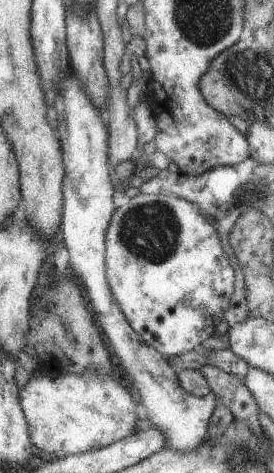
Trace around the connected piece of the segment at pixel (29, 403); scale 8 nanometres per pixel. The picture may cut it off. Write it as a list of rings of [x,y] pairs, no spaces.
[[[87,371],[83,375],[31,376],[18,394],[35,447],[63,457],[98,450],[133,435],[143,414],[130,391],[110,375]]]

